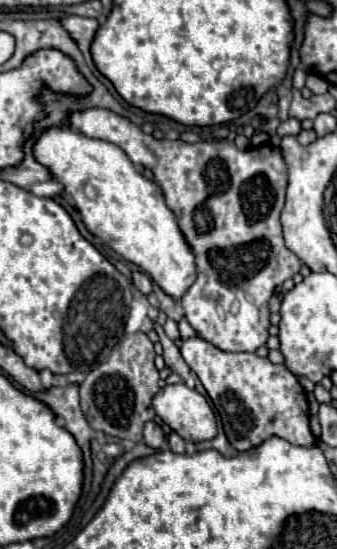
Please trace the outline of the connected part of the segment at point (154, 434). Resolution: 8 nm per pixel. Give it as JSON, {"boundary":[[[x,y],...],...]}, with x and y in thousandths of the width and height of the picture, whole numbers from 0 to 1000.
{"boundary":[[[433,769],[433,776],[427,776],[427,805],[445,816],[487,816],[487,787],[463,769]]]}

